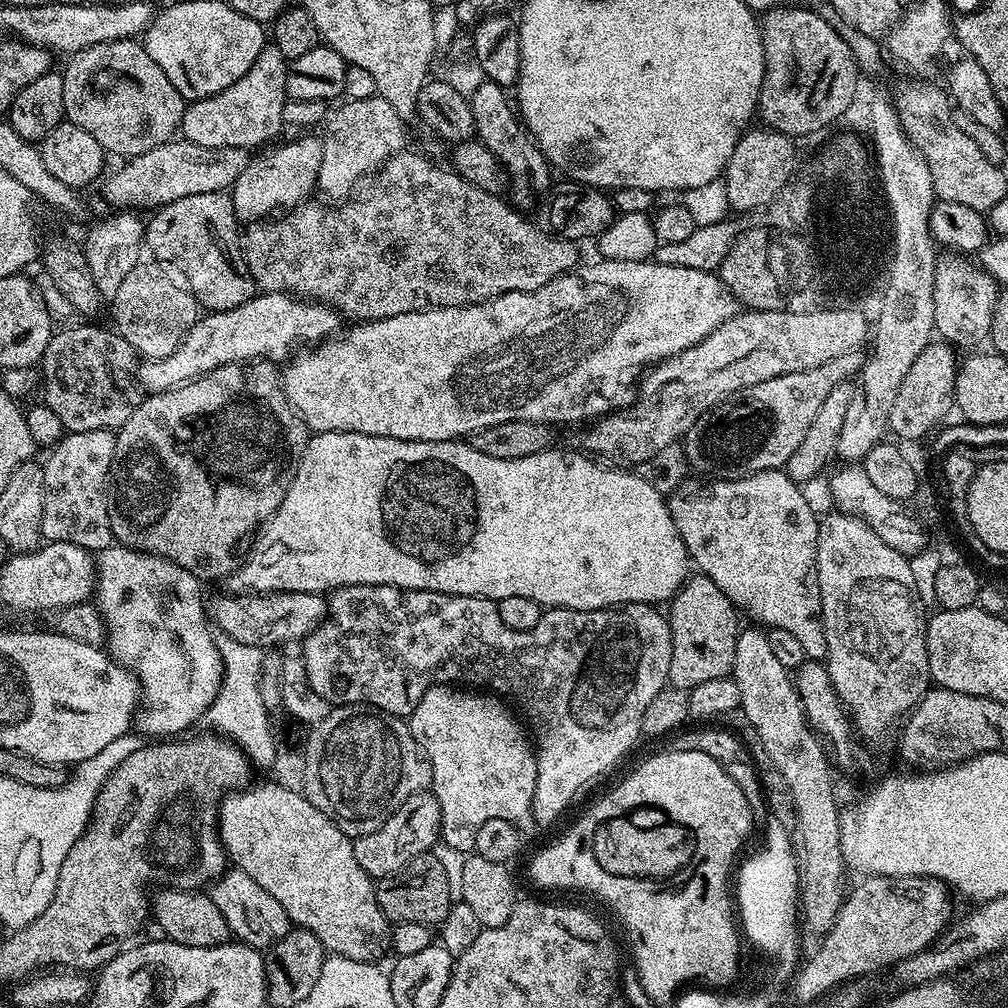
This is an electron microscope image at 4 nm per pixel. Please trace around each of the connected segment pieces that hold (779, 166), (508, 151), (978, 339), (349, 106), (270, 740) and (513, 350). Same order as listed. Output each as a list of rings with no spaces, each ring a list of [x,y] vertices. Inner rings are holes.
[[[753,127],[740,137],[738,146],[734,146],[734,154],[730,154],[730,162],[722,173],[729,209],[736,214],[765,208],[778,194],[778,190],[790,182],[791,176],[788,175],[792,172],[793,141],[773,128],[759,127]]]
[[[484,80],[478,86],[478,90],[474,90],[470,97],[472,106],[472,117],[476,123],[475,139],[486,146],[486,150],[490,150],[498,158],[498,162],[504,168],[507,183],[512,188],[512,196],[510,200],[513,205],[519,206],[521,209],[531,209],[534,204],[534,196],[532,200],[532,184],[539,190],[549,187],[548,172],[550,173],[550,165],[545,156],[540,152],[540,147],[536,141],[528,134],[528,129],[524,127],[517,109],[514,107],[513,101],[510,99],[509,93],[505,89],[498,87],[493,80]]]
[[[956,257],[944,268],[937,267],[933,280],[935,335],[957,349],[972,350],[989,339],[992,315],[998,293],[998,285],[989,272],[970,264],[969,259]]]
[[[375,95],[361,100],[345,99],[340,109],[327,117],[326,127],[322,132],[322,166],[318,170],[316,188],[326,195],[333,196],[333,201],[340,202],[351,197],[356,183],[363,176],[371,177],[383,168],[391,156],[405,151],[408,136],[404,133],[406,122],[386,102],[386,98]]]
[[[225,635],[217,639],[216,645],[222,658],[224,677],[218,694],[206,713],[206,721],[208,720],[209,726],[212,727],[209,729],[234,741],[257,769],[268,768],[276,760],[276,736],[272,733],[273,717],[262,704],[259,694],[265,649],[258,644],[234,642],[234,638]]]
[[[600,258],[597,261],[597,264],[581,263],[571,272],[564,272],[558,278],[546,282],[546,286],[533,292],[507,292],[481,304],[471,304],[461,308],[427,308],[421,312],[394,314],[394,318],[353,323],[349,332],[341,331],[335,336],[319,341],[315,346],[305,347],[303,349],[305,352],[297,351],[283,365],[282,387],[286,398],[292,404],[297,416],[313,433],[357,432],[399,440],[438,442],[468,438],[473,432],[481,432],[486,426],[498,426],[502,422],[515,420],[539,420],[549,426],[576,424],[579,420],[591,421],[613,410],[627,408],[636,398],[638,381],[645,370],[702,342],[702,338],[718,330],[722,322],[737,315],[738,301],[728,291],[728,287],[720,281],[716,272],[690,270],[686,266],[666,266],[657,264],[652,258],[644,261]]]

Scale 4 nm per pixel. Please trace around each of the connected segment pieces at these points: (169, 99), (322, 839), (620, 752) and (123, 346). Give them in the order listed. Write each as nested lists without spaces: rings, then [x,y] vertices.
[[[139,39],[95,44],[83,48],[81,52],[71,53],[67,60],[68,65],[62,68],[62,98],[67,123],[82,126],[86,134],[92,135],[104,147],[105,153],[112,155],[113,152],[119,158],[131,158],[167,144],[177,135],[186,101],[182,94],[178,94],[178,90],[174,90],[174,82],[170,82],[170,78],[162,74],[158,62],[154,62],[154,58],[146,54]]]
[[[253,783],[247,788],[233,791],[231,794],[225,795],[224,799],[220,801],[218,827],[220,830],[220,841],[224,844],[227,859],[235,867],[241,868],[246,874],[250,874],[250,878],[254,878],[254,882],[258,882],[258,886],[265,888],[282,905],[282,910],[286,910],[289,921],[295,927],[310,930],[310,934],[314,934],[314,938],[318,938],[318,942],[322,942],[325,953],[334,956],[354,958],[355,960],[366,960],[369,962],[379,961],[378,958],[383,954],[384,948],[386,952],[390,944],[390,922],[384,916],[383,910],[378,906],[376,886],[373,877],[368,876],[366,870],[362,870],[362,866],[358,866],[358,858],[354,858],[353,837],[344,833],[333,820],[326,818],[326,814],[322,814],[322,810],[314,807],[304,797],[303,791],[296,789],[295,792],[294,789],[287,788],[284,784],[255,784]]]
[[[346,586],[338,588],[327,597],[328,614],[302,641],[302,655],[306,666],[306,678],[310,686],[314,686],[314,694],[328,700],[329,705],[358,704],[381,708],[391,716],[407,718],[412,715],[416,703],[436,684],[459,684],[475,686],[484,690],[491,690],[497,697],[507,698],[513,705],[520,704],[524,711],[523,719],[528,719],[527,727],[532,727],[534,737],[534,751],[536,754],[536,781],[534,782],[534,798],[532,799],[532,819],[537,825],[548,824],[556,820],[568,808],[568,803],[587,786],[591,780],[596,780],[607,768],[612,768],[632,747],[636,739],[641,739],[640,723],[642,714],[646,714],[646,706],[654,702],[654,694],[658,694],[669,683],[668,670],[670,668],[670,654],[672,653],[672,635],[668,625],[668,617],[663,611],[657,610],[650,604],[622,604],[617,608],[599,608],[593,612],[583,612],[573,608],[550,608],[541,615],[538,626],[534,630],[510,630],[510,626],[502,623],[498,618],[495,600],[487,600],[484,596],[451,596],[441,592],[427,592],[426,590],[410,590],[409,588],[395,588],[394,586]]]
[[[94,322],[82,323],[86,324],[55,331],[47,343],[40,363],[42,392],[44,388],[42,400],[61,419],[67,433],[85,433],[96,429],[115,431],[125,424],[134,407],[133,392],[136,386],[134,373],[138,368],[138,353],[113,329],[106,330],[94,325]]]

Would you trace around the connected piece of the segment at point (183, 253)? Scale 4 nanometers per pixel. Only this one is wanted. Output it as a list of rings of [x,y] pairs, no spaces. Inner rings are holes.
[[[227,191],[211,192],[210,194],[190,194],[186,198],[178,198],[174,202],[163,205],[155,213],[156,216],[151,221],[147,221],[144,230],[144,239],[146,248],[148,248],[153,257],[158,260],[169,260],[190,282],[190,290],[196,296],[196,301],[201,309],[208,312],[225,312],[226,310],[234,310],[238,306],[242,306],[242,302],[246,302],[250,297],[257,295],[258,289],[256,283],[253,282],[247,271],[235,268],[232,264],[224,264],[228,260],[228,256],[224,253],[224,248],[220,245],[219,236],[224,236],[227,232],[232,232],[238,227],[236,219],[236,211],[232,205],[231,195]]]

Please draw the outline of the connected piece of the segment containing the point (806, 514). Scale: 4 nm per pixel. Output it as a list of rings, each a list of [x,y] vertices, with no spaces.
[[[779,468],[764,469],[761,472],[750,473],[749,476],[738,477],[736,479],[689,479],[667,497],[668,509],[670,510],[670,518],[674,518],[674,526],[678,530],[678,534],[682,538],[682,542],[686,546],[691,563],[696,564],[703,575],[709,576],[714,582],[714,586],[718,586],[718,590],[722,590],[722,594],[726,594],[726,598],[730,598],[730,602],[741,613],[744,612],[749,616],[749,621],[755,622],[757,625],[763,626],[765,629],[786,630],[789,634],[794,634],[798,638],[799,645],[802,646],[805,657],[809,660],[823,661],[827,657],[826,650],[826,634],[824,633],[824,623],[822,622],[822,614],[820,613],[820,591],[818,590],[818,574],[816,573],[816,555],[818,554],[818,530],[820,529],[820,520],[816,512],[812,509],[810,501],[804,497],[805,490],[799,483],[789,478],[784,470]]]

